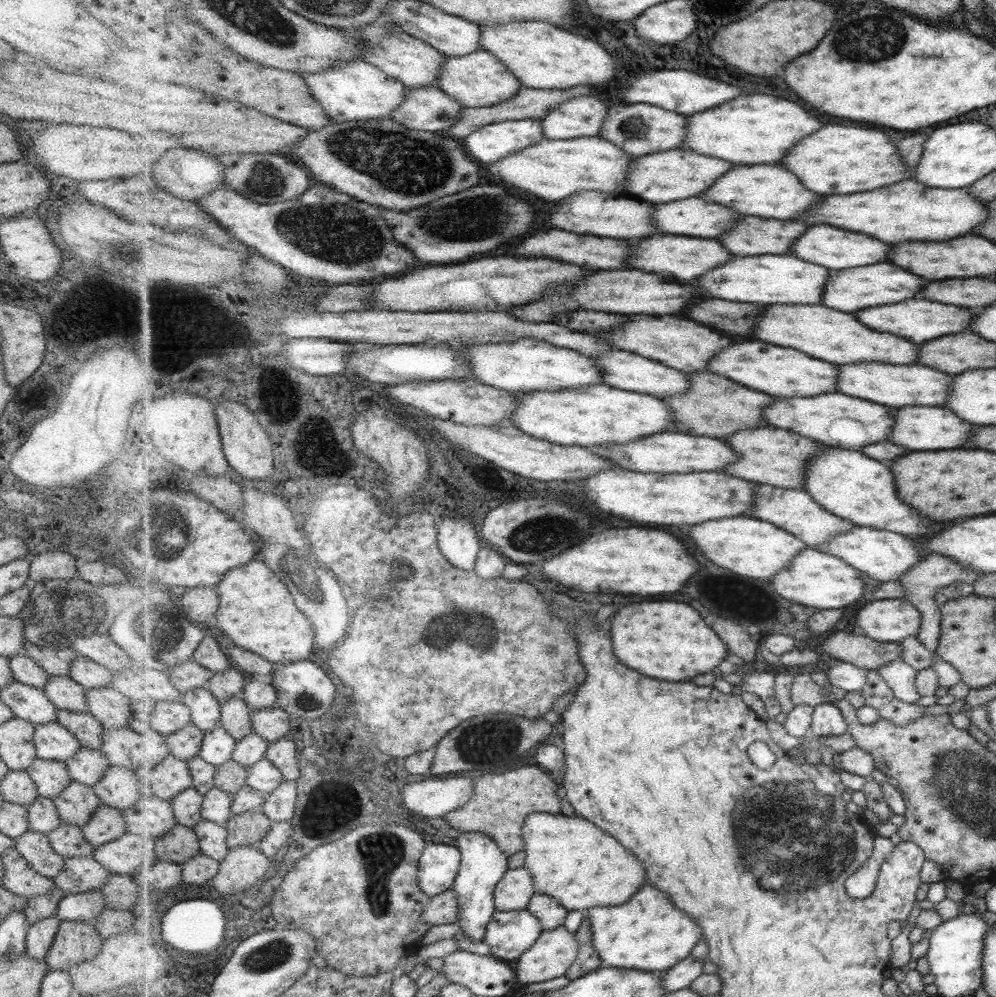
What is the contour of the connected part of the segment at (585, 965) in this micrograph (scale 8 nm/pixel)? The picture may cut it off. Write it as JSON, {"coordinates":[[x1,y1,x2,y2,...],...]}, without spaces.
{"coordinates":[[586,915,579,930,576,932,577,940,580,942,580,953,575,964,573,964,572,968,569,969,569,972,566,975,566,978,570,981,583,978,583,976,586,976,595,970,599,970,604,966,603,959,594,945,591,926,591,917]]}

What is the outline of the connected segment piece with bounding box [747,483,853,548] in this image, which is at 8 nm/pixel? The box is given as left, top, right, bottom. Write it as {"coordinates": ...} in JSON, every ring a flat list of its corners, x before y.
{"coordinates":[[756,483,756,486,757,491,755,501,753,501,753,509,749,509,747,517,757,518,764,522,771,522,782,530,796,535,797,538,807,543,809,548,820,546,825,541,829,541,829,539,833,539,837,535,843,535,843,533,847,533,847,531,853,529,853,524,849,520,839,518,839,516,825,510,820,503,817,503,812,498,812,495,805,488,781,488,758,483]]}

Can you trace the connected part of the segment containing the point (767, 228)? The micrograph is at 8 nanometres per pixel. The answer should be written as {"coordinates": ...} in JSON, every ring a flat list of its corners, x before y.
{"coordinates":[[742,215,734,229,726,232,719,241,739,257,769,253,789,255,794,242,809,229,805,222]]}

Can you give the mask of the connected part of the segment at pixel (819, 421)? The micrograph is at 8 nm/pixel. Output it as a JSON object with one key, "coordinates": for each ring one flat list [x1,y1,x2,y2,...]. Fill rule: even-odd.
{"coordinates":[[839,391,809,398,776,397,764,413,771,427,798,432,823,445,859,451,864,446,891,440,896,425,893,408]]}

